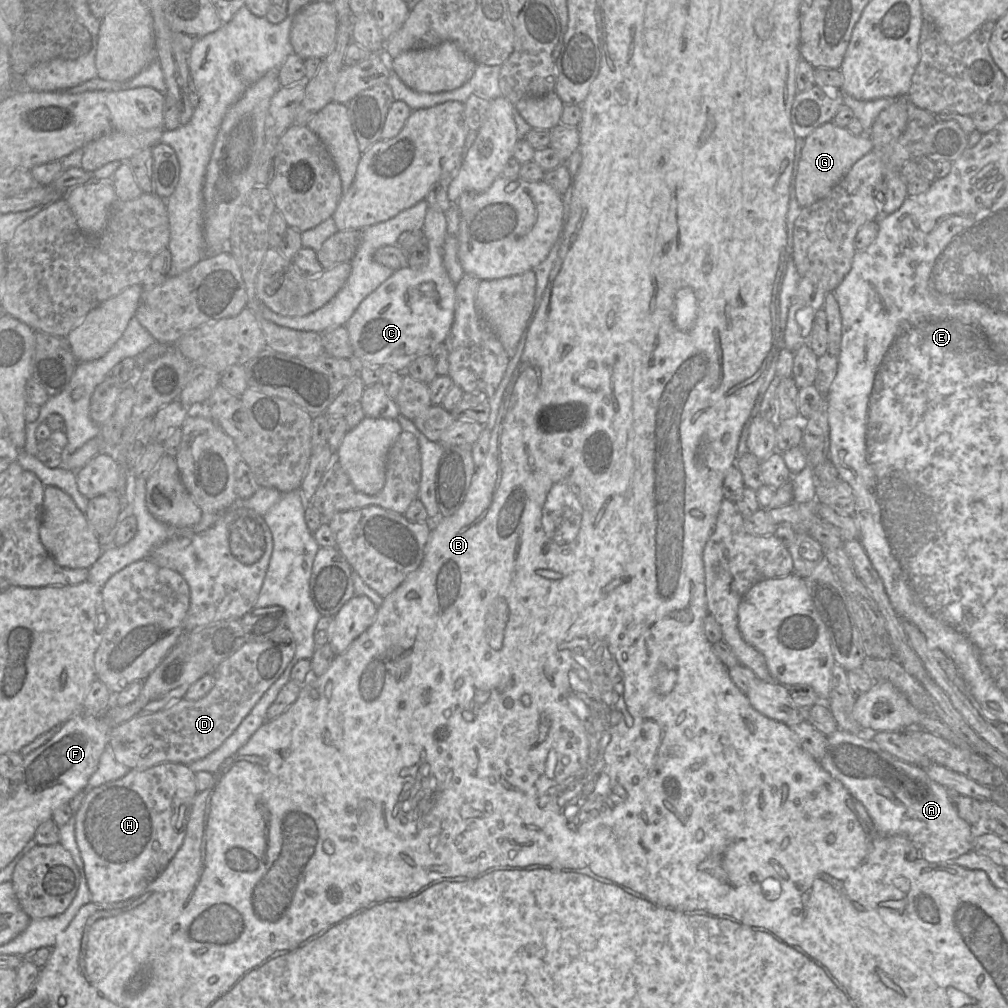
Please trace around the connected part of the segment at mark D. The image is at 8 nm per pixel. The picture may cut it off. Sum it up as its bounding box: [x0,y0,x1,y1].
[109,629,296,769]

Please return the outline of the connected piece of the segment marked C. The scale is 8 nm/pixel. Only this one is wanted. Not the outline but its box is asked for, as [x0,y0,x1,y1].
[345,207,456,372]

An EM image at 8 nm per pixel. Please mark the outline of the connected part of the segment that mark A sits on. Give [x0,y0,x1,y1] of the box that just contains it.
[818,730,976,863]

